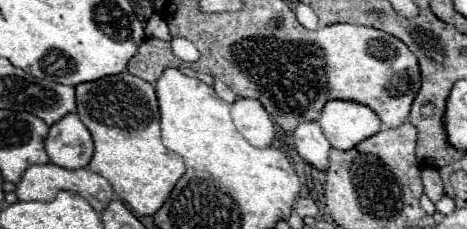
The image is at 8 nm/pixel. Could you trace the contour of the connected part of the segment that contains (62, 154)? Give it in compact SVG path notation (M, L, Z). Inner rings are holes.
M70 113L50 127L44 149L54 165L80 169L90 163L94 143L90 131L84 127L80 117L76 113Z

